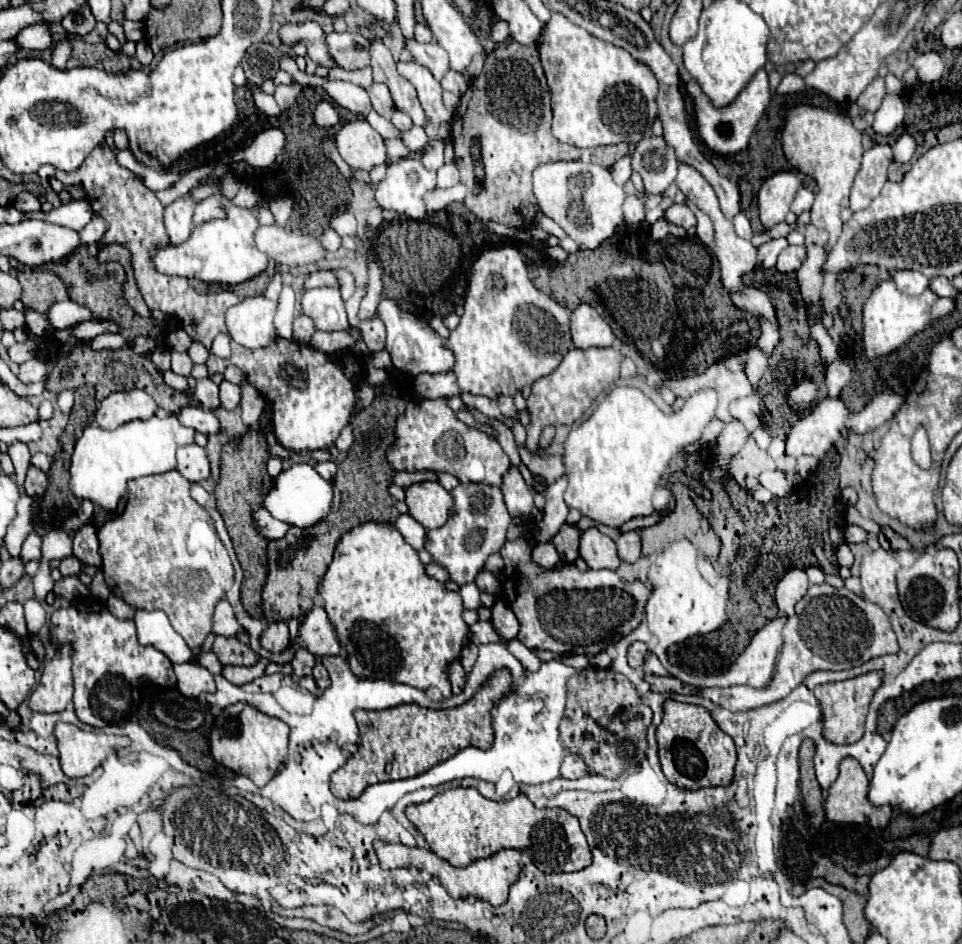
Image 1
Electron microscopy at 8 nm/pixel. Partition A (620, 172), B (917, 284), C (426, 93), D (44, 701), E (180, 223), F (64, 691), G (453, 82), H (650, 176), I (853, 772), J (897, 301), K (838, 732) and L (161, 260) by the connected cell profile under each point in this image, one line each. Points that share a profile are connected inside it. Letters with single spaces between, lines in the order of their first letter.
A
B
C
D F
E
G
H
I
J
K
L

